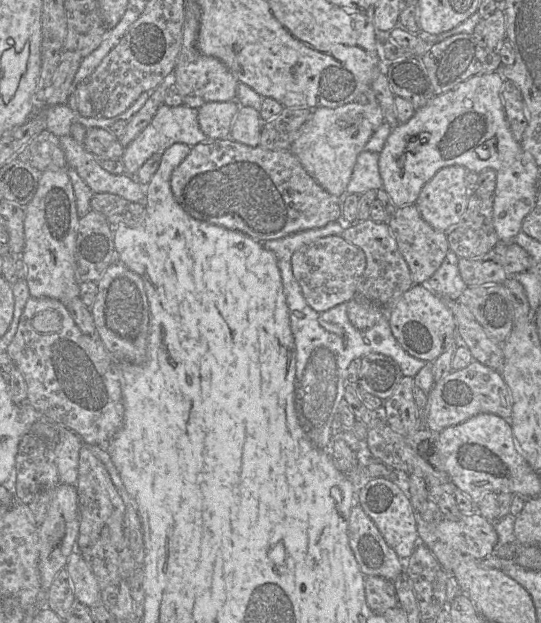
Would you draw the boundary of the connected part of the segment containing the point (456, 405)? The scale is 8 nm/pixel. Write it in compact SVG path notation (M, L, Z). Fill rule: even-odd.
M473 360L467 367L452 370L435 383L428 400L426 427L440 433L480 413L496 414L510 422L512 397L500 371Z

